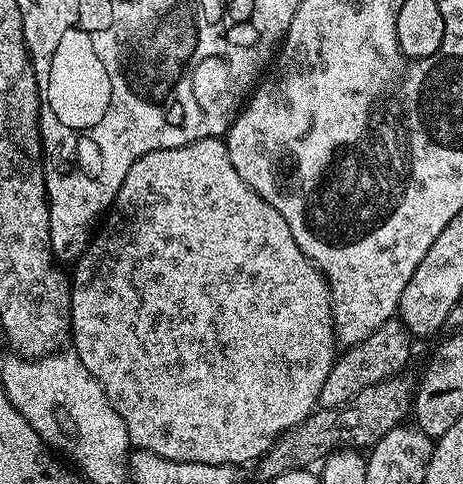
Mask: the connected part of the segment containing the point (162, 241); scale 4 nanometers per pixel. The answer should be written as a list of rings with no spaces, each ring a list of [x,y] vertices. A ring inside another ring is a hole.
[[[204,138],[184,146],[152,150],[141,156],[128,170],[110,211],[105,213],[104,223],[93,233],[73,268],[74,276],[72,272],[70,280],[72,350],[80,362],[88,366],[88,374],[100,382],[108,402],[116,414],[120,414],[135,449],[143,448],[176,462],[245,466],[249,460],[261,460],[285,432],[304,422],[304,418],[319,407],[324,378],[328,378],[336,359],[330,287],[304,250],[296,246],[296,238],[292,238],[292,230],[288,222],[284,222],[280,210],[266,204],[264,198],[236,174],[225,139]]]

